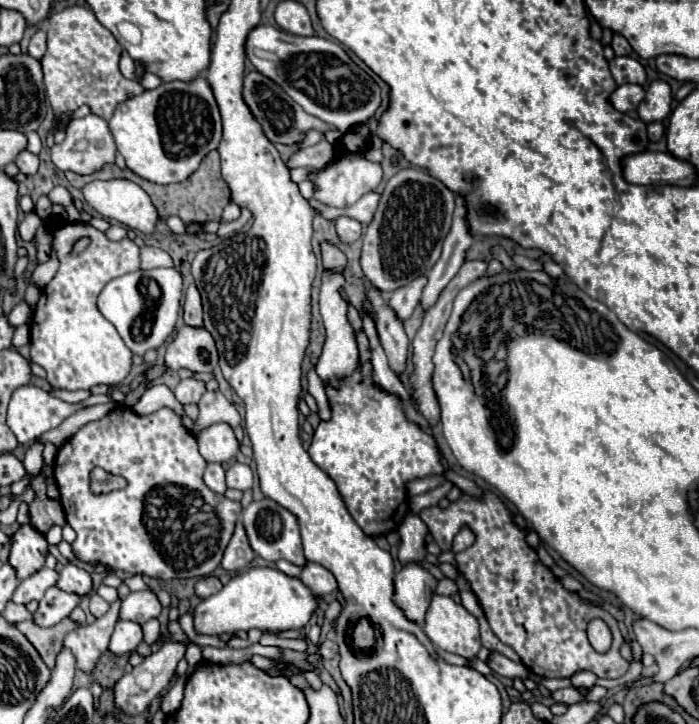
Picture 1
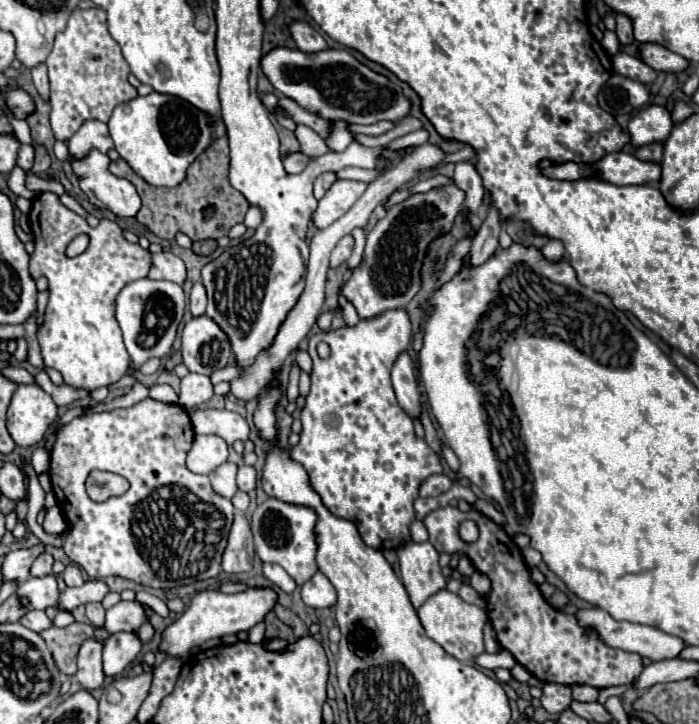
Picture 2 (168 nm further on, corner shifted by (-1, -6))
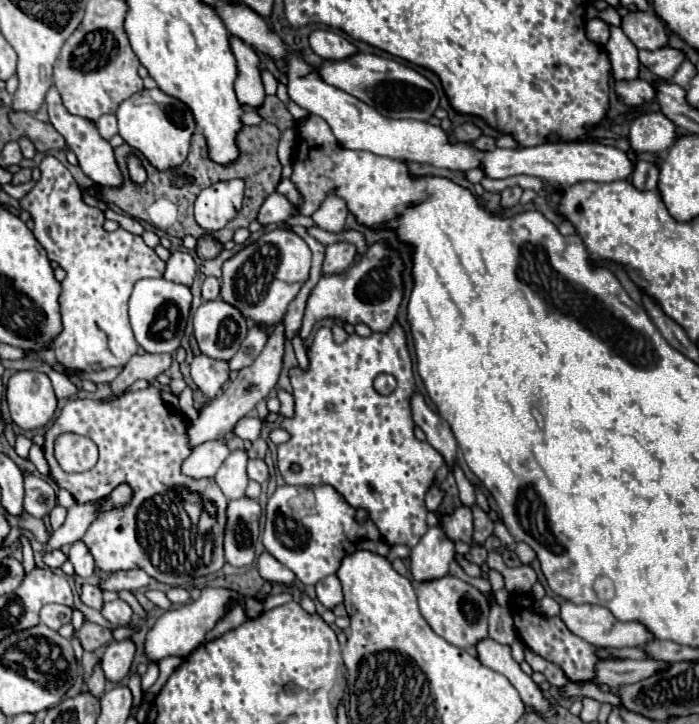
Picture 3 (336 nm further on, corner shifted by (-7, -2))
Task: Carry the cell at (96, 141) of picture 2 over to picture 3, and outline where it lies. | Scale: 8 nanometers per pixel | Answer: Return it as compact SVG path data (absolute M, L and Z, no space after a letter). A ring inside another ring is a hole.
M104 114L104 116L100 116L100 118L96 120L96 126L98 126L98 132L100 132L100 136L102 136L104 140L110 140L110 138L118 132L118 128L116 128L116 116L114 116L114 114Z

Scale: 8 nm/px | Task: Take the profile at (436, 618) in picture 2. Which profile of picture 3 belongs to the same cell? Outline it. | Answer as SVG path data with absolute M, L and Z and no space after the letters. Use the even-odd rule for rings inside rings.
M444 576L438 580L422 582L416 586L416 590L418 590L418 604L420 604L422 616L426 618L430 628L446 642L466 650L476 646L476 642L488 638L486 620L488 620L490 604L488 604L488 598L478 588L466 584L460 578Z

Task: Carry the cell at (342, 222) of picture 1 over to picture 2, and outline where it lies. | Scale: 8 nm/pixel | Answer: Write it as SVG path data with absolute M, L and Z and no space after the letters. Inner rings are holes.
M344 236L336 248L332 250L332 256L330 256L330 268L336 268L344 262L348 262L350 254L352 254L352 248L354 248L354 238L352 236Z

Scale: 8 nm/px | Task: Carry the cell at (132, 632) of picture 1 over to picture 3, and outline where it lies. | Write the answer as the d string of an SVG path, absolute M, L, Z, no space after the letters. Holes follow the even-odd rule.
M130 638L122 642L110 642L102 656L102 670L106 678L112 682L124 680L130 672L134 654L136 654L136 644Z

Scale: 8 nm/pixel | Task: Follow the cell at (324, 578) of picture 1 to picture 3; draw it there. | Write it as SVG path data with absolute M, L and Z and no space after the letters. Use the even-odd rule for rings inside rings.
M330 574L316 584L316 596L322 602L322 606L328 610L332 610L336 604L342 602L342 586L336 574Z

